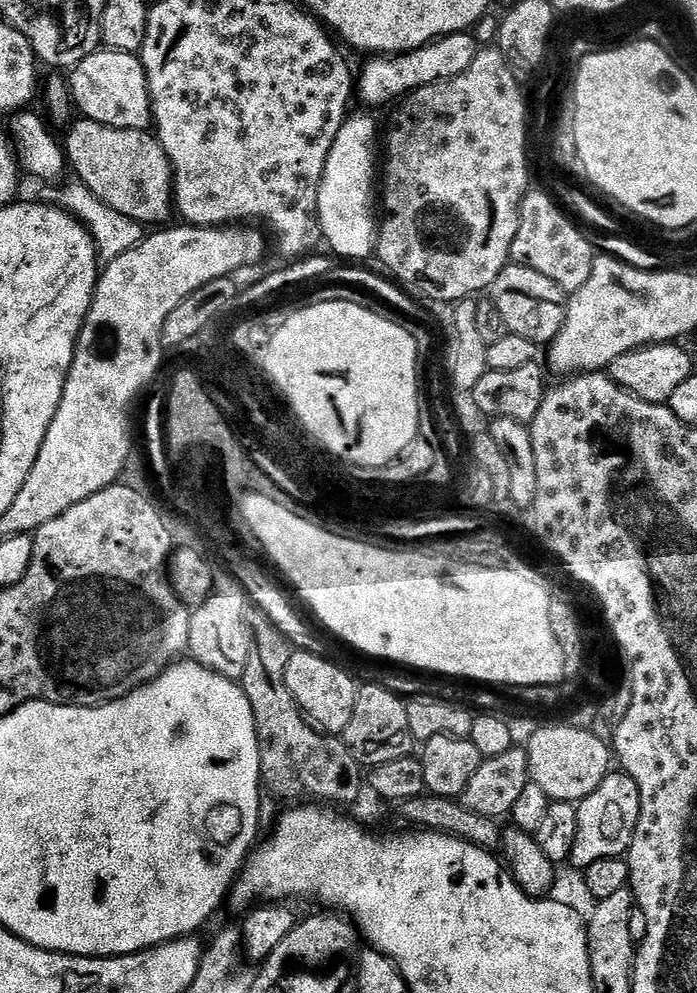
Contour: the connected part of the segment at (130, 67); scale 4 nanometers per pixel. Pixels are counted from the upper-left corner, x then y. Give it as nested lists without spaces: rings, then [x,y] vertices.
[[[97,50],[82,58],[82,62],[71,69],[69,76],[72,77],[67,77],[66,87],[70,100],[83,119],[93,120],[107,128],[148,130],[153,127],[152,95],[148,89],[148,75],[144,73],[144,63],[139,55]]]

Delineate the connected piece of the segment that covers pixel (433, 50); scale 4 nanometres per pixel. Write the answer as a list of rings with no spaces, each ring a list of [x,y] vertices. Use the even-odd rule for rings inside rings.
[[[457,32],[455,36],[443,36],[425,48],[403,54],[376,54],[364,64],[364,69],[358,72],[358,96],[365,100],[372,108],[380,108],[391,100],[399,101],[407,97],[408,93],[416,89],[433,84],[439,80],[449,80],[470,62],[474,62],[478,51],[478,44],[471,40],[468,32]],[[400,96],[400,97],[399,97]]]

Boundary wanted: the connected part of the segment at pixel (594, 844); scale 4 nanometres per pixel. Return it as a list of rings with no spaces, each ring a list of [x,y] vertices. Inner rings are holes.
[[[620,770],[609,771],[608,776],[600,783],[600,788],[585,800],[579,801],[576,813],[578,838],[574,838],[571,867],[583,870],[598,862],[598,858],[624,856],[632,845],[640,813],[640,795],[634,778],[625,776]]]

